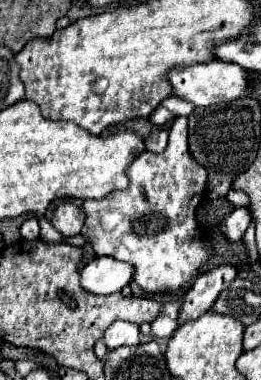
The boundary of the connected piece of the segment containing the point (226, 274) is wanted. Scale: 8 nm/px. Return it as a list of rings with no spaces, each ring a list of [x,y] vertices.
[[[219,265],[211,269],[207,275],[201,275],[195,285],[187,291],[183,297],[183,307],[179,315],[179,323],[191,321],[201,317],[211,309],[211,305],[217,301],[219,293],[231,285],[231,281],[237,277],[237,269],[231,265]]]

